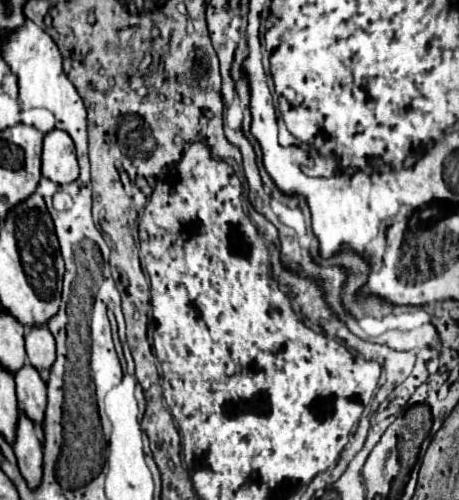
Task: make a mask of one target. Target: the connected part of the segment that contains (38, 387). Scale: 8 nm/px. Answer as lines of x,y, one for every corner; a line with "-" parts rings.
24,364
16,376
16,396
20,410
34,422
44,424
44,412
46,412
46,382
42,380
40,372
34,372
30,364

